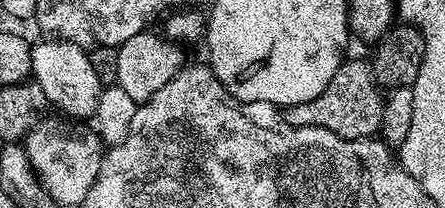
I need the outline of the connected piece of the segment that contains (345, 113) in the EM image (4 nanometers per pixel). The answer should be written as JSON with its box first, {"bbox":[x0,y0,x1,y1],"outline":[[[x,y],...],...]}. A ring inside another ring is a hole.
{"bbox":[283,58,386,139],"outline":[[[345,58],[338,73],[330,77],[330,85],[309,103],[299,103],[283,108],[284,120],[295,127],[324,127],[343,139],[370,139],[384,126],[386,95],[372,75],[372,65],[367,58]]]}

